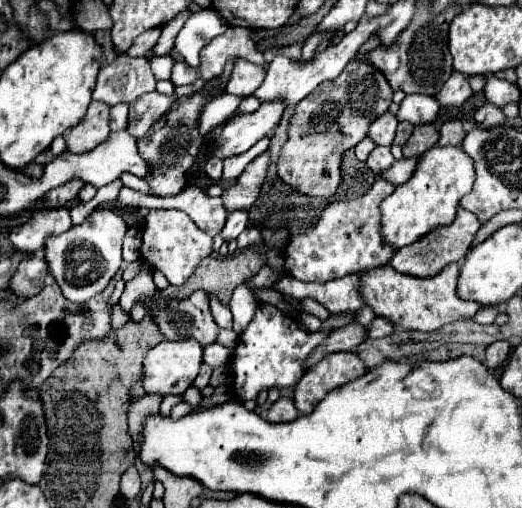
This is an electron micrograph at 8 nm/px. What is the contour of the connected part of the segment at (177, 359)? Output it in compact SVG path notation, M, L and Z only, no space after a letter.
M194 339L186 341L162 341L146 353L144 359L144 389L146 393L166 395L182 395L198 377L202 365L202 345Z

